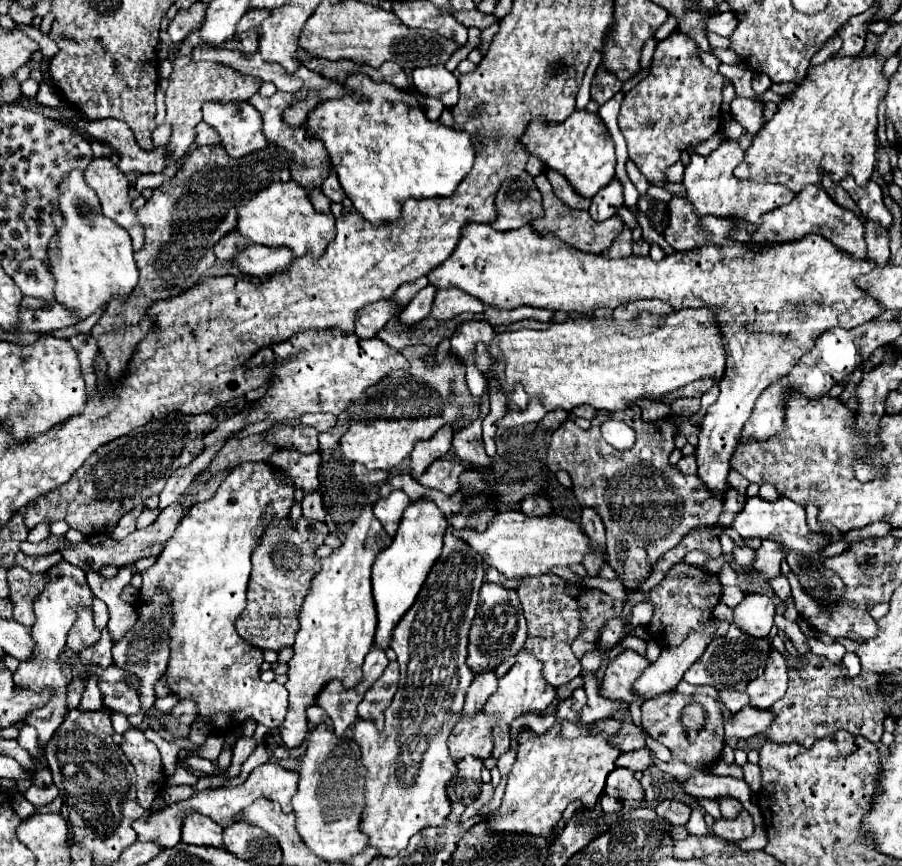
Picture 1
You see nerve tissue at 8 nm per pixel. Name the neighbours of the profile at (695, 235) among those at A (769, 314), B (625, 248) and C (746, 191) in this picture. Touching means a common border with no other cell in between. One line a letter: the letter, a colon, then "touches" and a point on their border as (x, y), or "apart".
A: touches (704, 243)
B: apart
C: touches (715, 216)

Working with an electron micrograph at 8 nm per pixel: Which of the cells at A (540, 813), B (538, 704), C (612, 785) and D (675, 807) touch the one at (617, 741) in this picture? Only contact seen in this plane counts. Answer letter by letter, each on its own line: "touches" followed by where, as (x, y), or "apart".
A: touches (612, 735)
B: apart
C: apart
D: apart

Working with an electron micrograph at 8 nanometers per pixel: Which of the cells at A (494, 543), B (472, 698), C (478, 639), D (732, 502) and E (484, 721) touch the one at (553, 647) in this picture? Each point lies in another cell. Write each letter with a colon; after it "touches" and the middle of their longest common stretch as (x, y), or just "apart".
A: touches (533, 576)
B: apart
C: touches (523, 615)
D: apart
E: apart

